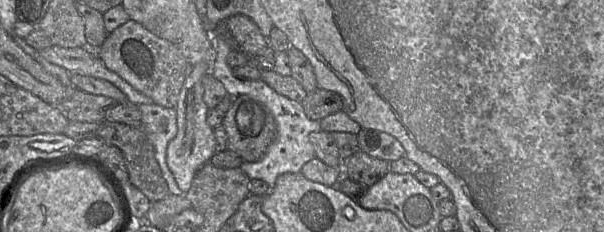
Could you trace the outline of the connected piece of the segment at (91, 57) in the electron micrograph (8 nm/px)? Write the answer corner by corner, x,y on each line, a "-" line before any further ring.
51,46
43,49
39,54
48,62
58,65
71,74
82,74
109,81
119,88
127,98
127,101
135,104
153,104
153,100
136,90
118,74
108,69
101,61
97,50
89,47
65,48

